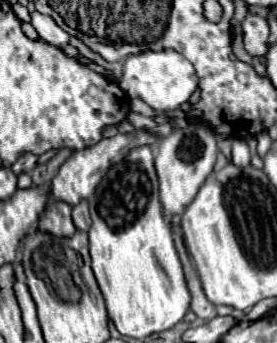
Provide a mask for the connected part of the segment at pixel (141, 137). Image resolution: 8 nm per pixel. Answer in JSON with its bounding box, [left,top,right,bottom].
[50,130,156,206]

